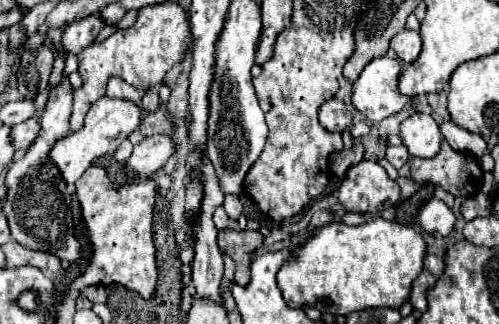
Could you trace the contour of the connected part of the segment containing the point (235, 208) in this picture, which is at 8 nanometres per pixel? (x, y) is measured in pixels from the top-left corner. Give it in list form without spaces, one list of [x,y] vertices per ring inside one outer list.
[[[225,196],[225,202],[223,202],[223,208],[227,212],[227,216],[231,220],[237,220],[241,216],[241,202],[239,202],[239,196]]]

